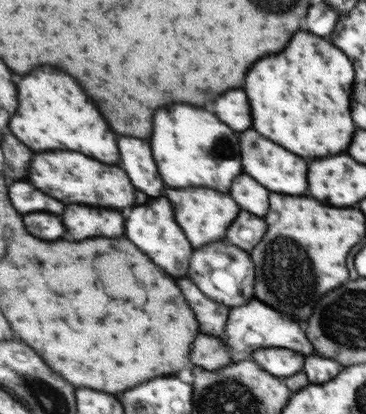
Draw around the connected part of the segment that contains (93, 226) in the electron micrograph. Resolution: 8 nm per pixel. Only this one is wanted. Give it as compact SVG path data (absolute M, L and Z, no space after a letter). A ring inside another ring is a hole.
M67 205L63 213L67 219L67 233L73 239L87 239L87 237L119 237L123 235L123 215L115 209L103 207L89 207L89 205Z

